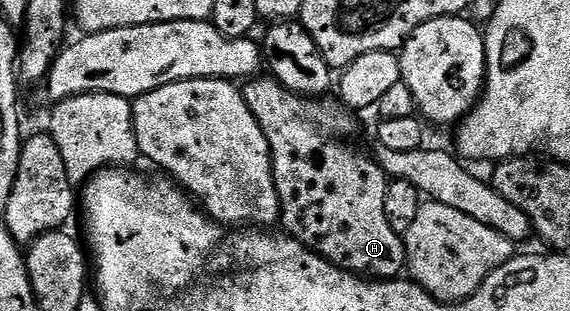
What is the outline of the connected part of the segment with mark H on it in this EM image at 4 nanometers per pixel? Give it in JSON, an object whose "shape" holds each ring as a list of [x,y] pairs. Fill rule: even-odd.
{"shape":[[[256,77],[245,82],[242,90],[250,113],[254,113],[270,145],[283,230],[310,248],[314,254],[322,256],[336,267],[341,267],[343,271],[371,277],[377,281],[401,278],[406,271],[408,255],[404,251],[402,236],[390,229],[390,221],[386,221],[386,189],[390,182],[388,174],[371,154],[363,155],[362,152],[336,140],[339,135],[352,135],[356,131],[356,123],[351,119],[353,116],[349,108],[332,97],[296,95],[282,86],[276,78],[264,78]]]}

